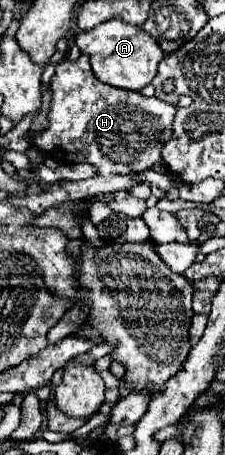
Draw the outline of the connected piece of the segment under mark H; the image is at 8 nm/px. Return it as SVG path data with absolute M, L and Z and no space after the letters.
M81 55L77 61L59 61L55 65L55 75L51 77L49 87L53 99L47 115L47 127L33 137L33 145L47 157L55 159L61 165L89 163L97 167L97 175L141 173L145 169L151 169L155 161L161 161L161 147L167 139L171 139L171 123L177 111L175 105L157 97L145 97L139 91L123 91L97 81L87 55Z

